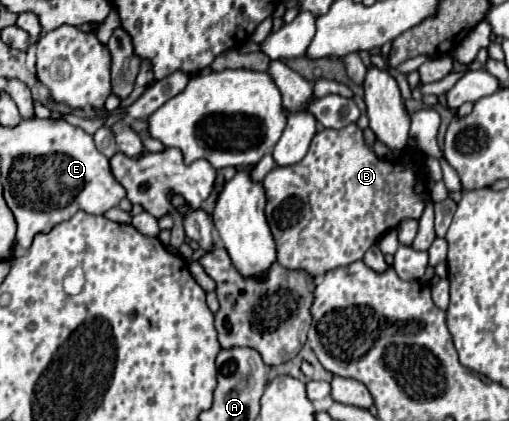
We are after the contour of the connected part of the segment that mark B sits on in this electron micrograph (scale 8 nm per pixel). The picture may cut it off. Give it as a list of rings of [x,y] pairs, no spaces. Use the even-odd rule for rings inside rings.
[[[350,123],[342,129],[322,129],[312,139],[312,145],[306,157],[288,167],[274,167],[264,177],[266,189],[266,219],[270,223],[278,263],[286,269],[304,269],[312,277],[320,279],[324,273],[350,265],[364,259],[364,253],[378,243],[378,239],[396,229],[402,221],[418,221],[424,213],[424,207],[430,203],[428,193],[416,193],[416,185],[422,181],[420,171],[424,167],[424,157],[420,151],[406,147],[398,161],[380,159],[364,141],[362,129],[356,123]]]

